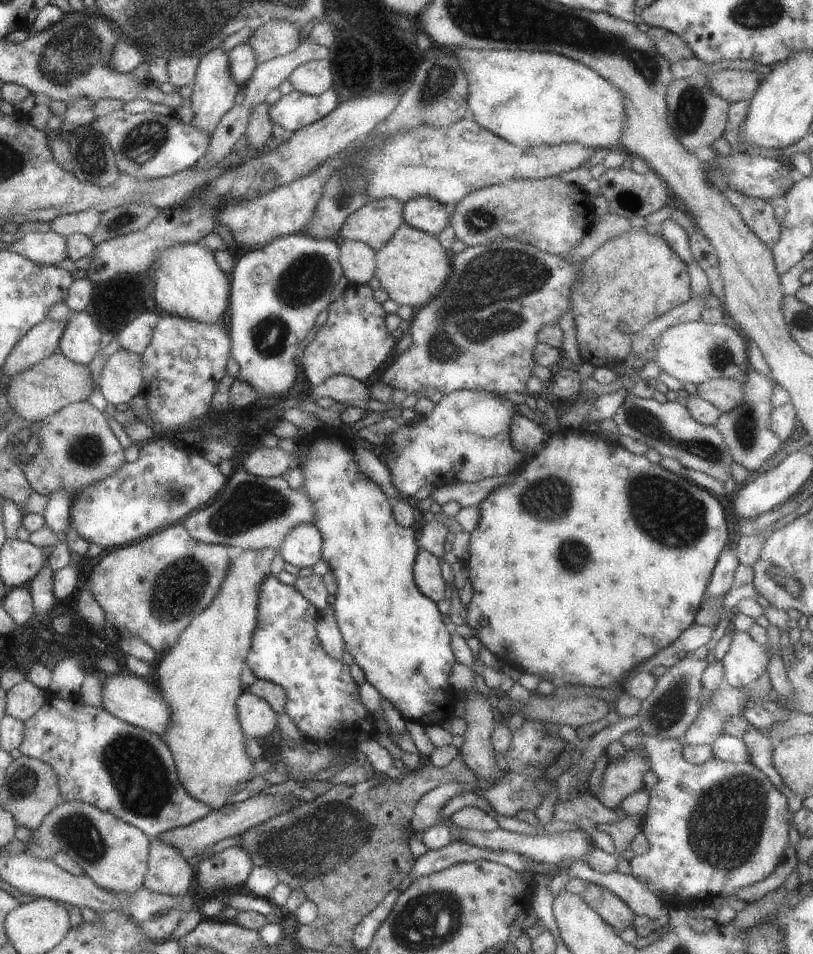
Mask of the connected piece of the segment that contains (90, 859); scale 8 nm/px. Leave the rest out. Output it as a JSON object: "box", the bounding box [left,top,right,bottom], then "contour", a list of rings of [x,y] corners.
{"box":[24,801,150,895],"contour":[[[61,801],[43,817],[37,828],[30,830],[27,842],[24,842],[24,853],[36,860],[51,861],[53,854],[63,851],[72,858],[85,876],[92,880],[94,885],[101,887],[104,891],[113,891],[120,895],[130,895],[142,884],[146,873],[146,858],[150,840],[138,828],[124,823],[108,812],[100,811],[98,808],[79,801]]]}

